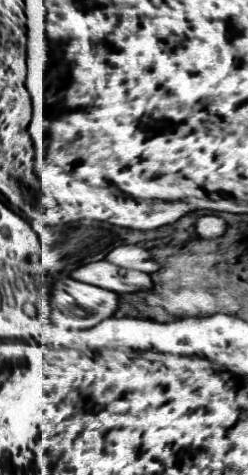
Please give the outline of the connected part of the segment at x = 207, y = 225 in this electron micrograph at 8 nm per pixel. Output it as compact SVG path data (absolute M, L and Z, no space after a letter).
M206 214L196 218L196 232L200 238L216 238L224 234L224 230L226 230L226 222L216 214Z

